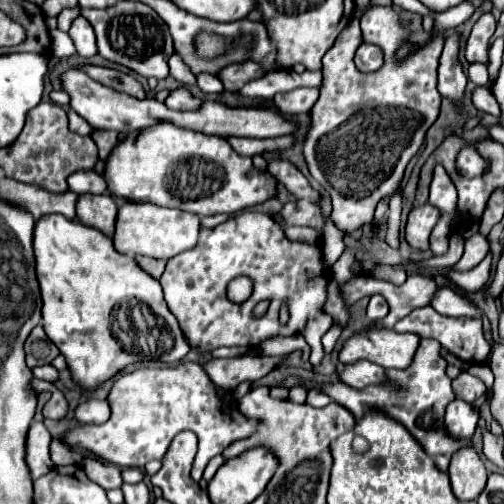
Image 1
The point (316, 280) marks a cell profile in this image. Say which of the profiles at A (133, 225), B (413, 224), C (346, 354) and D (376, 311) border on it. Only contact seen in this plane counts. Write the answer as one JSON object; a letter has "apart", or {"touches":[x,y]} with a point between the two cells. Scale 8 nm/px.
{"A":{"touches":[188,249]},"B":"apart","C":"apart","D":"apart"}

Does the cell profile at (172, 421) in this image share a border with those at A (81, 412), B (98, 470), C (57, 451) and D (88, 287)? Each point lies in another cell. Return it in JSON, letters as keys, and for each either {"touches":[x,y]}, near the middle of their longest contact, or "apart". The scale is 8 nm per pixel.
{"A":{"touches":[103,422]},"B":{"touches":[104,459]},"C":{"touches":[72,447]},"D":{"touches":[169,364]}}

